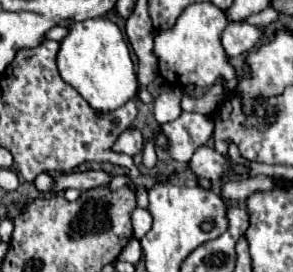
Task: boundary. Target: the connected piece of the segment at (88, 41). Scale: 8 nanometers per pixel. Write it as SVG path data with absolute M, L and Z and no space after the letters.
M87 19L73 23L69 27L69 35L61 41L57 65L63 81L69 83L99 115L119 109L137 95L139 83L129 47L119 27L109 19Z

